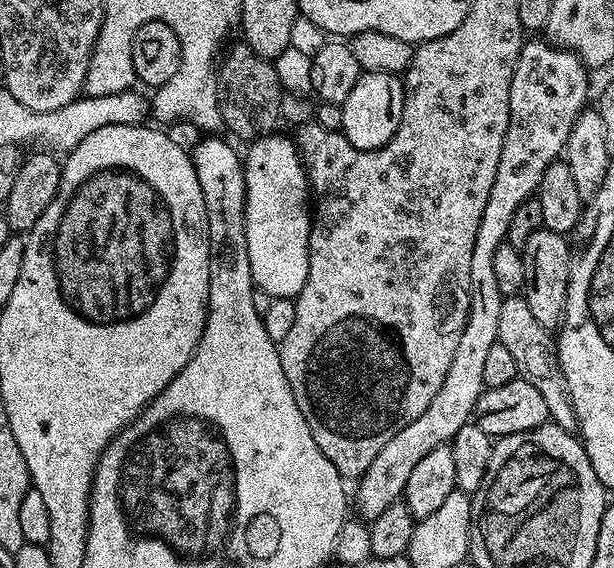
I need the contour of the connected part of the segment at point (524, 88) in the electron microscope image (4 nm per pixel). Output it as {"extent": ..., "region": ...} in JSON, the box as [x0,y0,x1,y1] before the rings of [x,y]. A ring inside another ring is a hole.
{"extent":[352,38,590,522],"region":[[[530,38],[523,43],[520,58],[516,62],[516,70],[512,74],[512,90],[508,94],[508,130],[504,134],[504,150],[500,150],[500,166],[496,166],[496,182],[492,182],[492,194],[488,194],[488,206],[484,206],[484,215],[480,217],[480,230],[476,230],[476,246],[472,246],[472,278],[470,279],[470,309],[464,326],[464,334],[460,334],[460,343],[456,345],[456,355],[448,366],[448,375],[438,388],[434,388],[434,397],[426,404],[422,413],[417,413],[409,426],[404,426],[400,434],[395,434],[372,461],[372,466],[364,470],[357,481],[358,493],[353,493],[352,504],[358,507],[357,515],[369,522],[376,519],[388,506],[402,500],[402,491],[408,482],[412,469],[415,468],[436,446],[449,444],[460,426],[471,423],[476,402],[482,396],[486,383],[484,382],[484,366],[488,363],[488,353],[492,346],[498,343],[500,330],[500,306],[503,297],[500,285],[496,282],[496,250],[506,243],[508,226],[512,226],[512,214],[520,210],[520,202],[531,199],[538,191],[538,184],[548,170],[548,166],[563,155],[563,148],[572,133],[573,123],[579,114],[587,107],[586,95],[590,92],[588,69],[575,52],[560,48],[542,38]]]}

